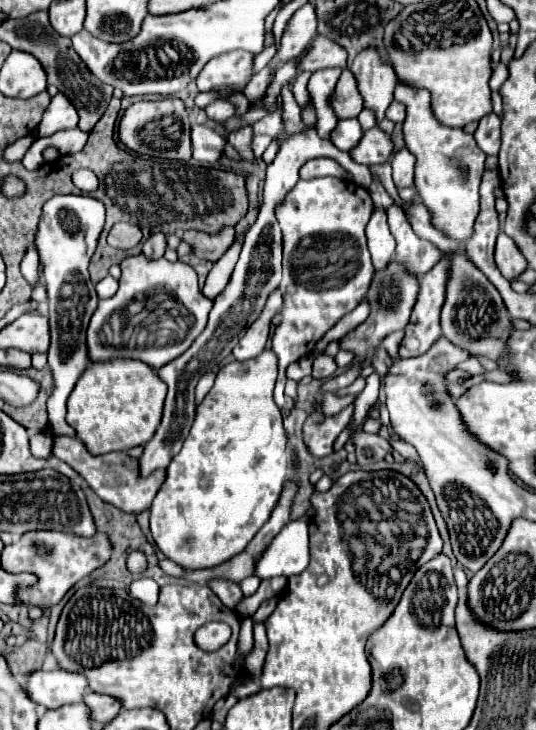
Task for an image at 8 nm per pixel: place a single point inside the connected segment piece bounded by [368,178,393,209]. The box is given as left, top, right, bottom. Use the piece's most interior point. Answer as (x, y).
(380, 197)

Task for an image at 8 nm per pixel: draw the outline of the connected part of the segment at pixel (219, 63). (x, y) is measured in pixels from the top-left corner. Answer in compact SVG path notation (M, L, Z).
M231 51L219 55L203 67L197 79L199 91L209 91L213 85L241 85L253 77L253 55L247 51Z

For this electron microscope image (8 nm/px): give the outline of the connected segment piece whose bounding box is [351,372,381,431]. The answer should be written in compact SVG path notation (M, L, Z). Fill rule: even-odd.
M373 372L366 378L364 390L358 394L354 401L353 427L351 427L353 431L356 431L358 425L362 423L370 406L377 401L380 387L381 378L378 373Z

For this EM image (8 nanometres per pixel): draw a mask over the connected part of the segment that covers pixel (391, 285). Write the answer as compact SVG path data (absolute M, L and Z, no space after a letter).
M391 261L387 269L377 271L371 283L371 291L367 293L367 301L371 303L371 315L367 317L365 323L361 323L357 329L353 329L343 337L341 349L349 349L357 355L357 359L363 359L373 347L377 347L383 341L383 337L387 337L397 329L403 329L411 315L411 307L415 305L417 291L419 291L419 281L411 279L411 275L407 275L407 271L399 267L399 263Z

